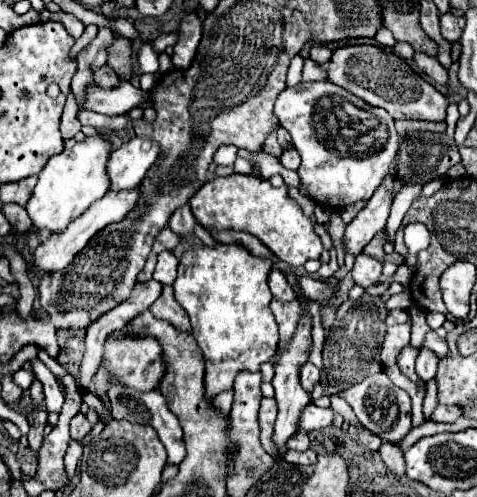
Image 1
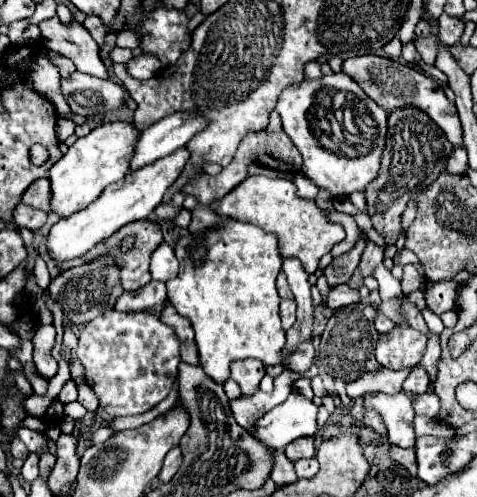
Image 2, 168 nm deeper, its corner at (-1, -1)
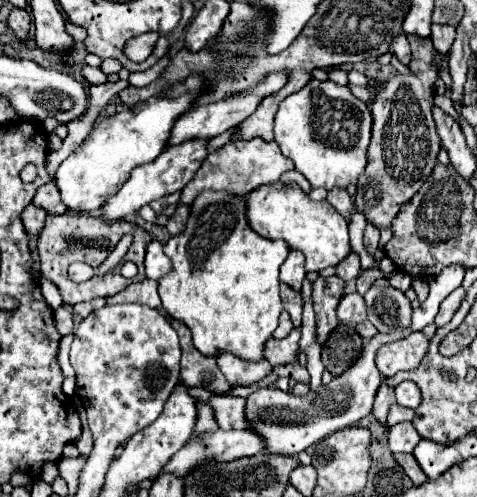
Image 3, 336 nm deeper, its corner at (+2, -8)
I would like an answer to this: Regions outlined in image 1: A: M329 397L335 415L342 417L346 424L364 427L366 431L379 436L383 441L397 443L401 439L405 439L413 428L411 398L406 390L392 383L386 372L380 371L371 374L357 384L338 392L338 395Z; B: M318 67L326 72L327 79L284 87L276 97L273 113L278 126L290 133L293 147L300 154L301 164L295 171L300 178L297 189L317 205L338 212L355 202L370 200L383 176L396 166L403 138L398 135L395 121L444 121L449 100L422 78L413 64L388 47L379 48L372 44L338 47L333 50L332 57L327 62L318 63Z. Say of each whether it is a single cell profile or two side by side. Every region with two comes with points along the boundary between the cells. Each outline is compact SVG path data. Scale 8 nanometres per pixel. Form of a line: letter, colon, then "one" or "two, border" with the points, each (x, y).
A: two, border (336, 395), (339, 395), (351, 408), (360, 425)
B: two, border (326, 79), (343, 87), (370, 105), (382, 107), (394, 121)

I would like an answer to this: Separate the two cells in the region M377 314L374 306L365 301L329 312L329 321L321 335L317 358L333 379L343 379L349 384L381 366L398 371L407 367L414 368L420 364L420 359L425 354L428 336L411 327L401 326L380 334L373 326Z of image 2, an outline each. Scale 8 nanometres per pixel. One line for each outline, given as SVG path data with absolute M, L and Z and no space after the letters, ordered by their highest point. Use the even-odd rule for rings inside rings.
M365 301L329 312L329 321L321 335L317 358L333 379L343 379L349 384L361 375L381 367L375 358L375 346L380 334L373 326L377 314L374 306Z
M393 327L391 331L379 334L375 346L376 361L392 371L414 368L420 364L427 342L428 336L416 329Z

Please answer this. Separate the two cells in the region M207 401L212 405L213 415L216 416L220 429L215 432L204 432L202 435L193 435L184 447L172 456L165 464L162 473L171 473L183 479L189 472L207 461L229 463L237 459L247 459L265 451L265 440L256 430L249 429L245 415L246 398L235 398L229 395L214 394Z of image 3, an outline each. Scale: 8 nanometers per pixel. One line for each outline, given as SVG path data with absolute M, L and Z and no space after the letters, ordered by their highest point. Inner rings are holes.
M214 394L207 401L212 405L213 415L221 430L249 428L245 415L246 398Z
M234 429L221 430L215 432L204 432L202 435L193 435L191 440L184 447L172 456L171 460L165 464L162 473L171 473L183 479L189 472L207 461L216 461L217 463L229 463L237 459L247 459L265 451L265 440L256 430Z

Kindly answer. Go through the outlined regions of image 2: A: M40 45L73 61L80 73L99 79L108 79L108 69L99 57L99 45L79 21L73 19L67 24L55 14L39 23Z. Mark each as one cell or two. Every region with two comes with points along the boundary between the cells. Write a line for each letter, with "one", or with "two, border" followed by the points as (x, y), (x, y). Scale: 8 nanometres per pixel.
A: one

